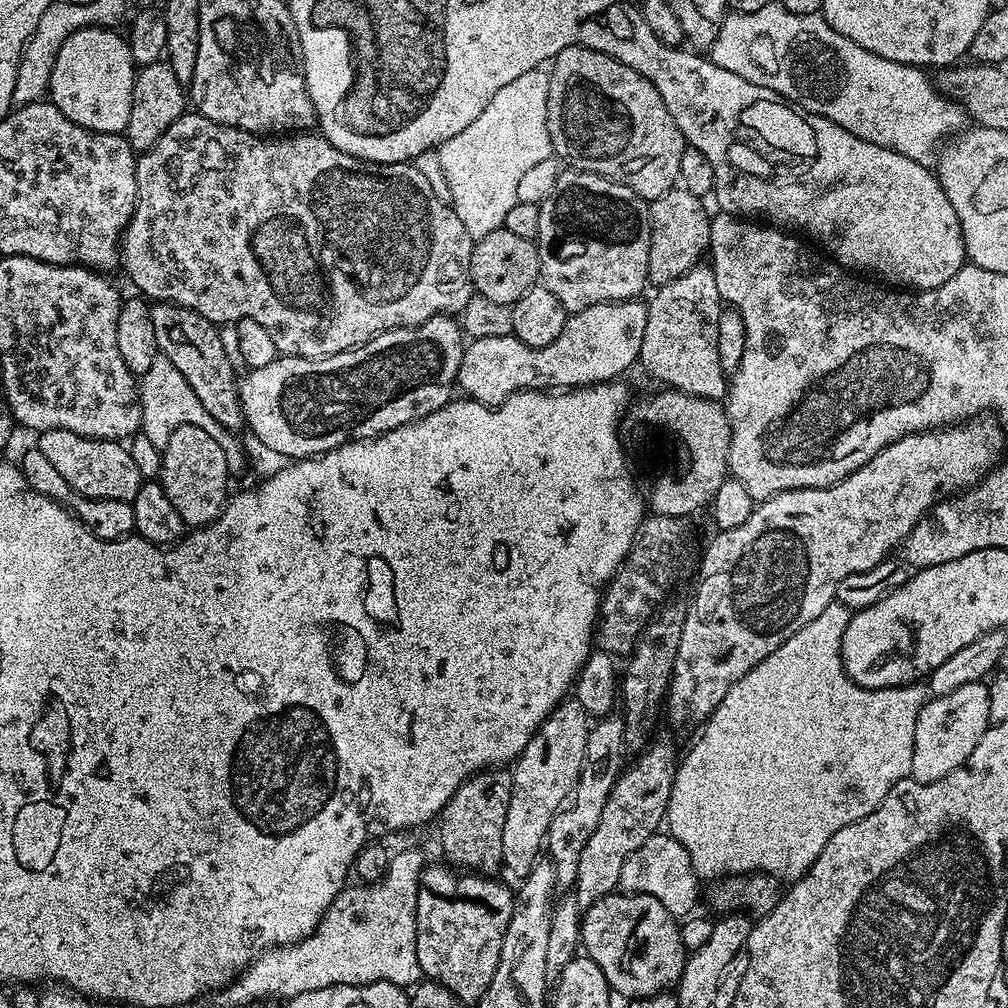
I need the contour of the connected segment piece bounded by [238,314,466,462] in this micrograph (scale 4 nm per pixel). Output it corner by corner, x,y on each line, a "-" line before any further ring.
445,314
430,318
417,328
395,328
383,332
362,346
333,356
323,356
321,360
277,355
270,366
245,371
239,377
244,423
249,433
257,435
266,446
278,450
292,462
321,456
323,452
334,450
349,440
380,436
428,416
453,399
465,347
464,329
451,315

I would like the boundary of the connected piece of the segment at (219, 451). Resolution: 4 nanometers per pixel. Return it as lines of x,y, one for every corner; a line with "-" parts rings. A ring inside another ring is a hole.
204,424
178,426
170,434
160,457
158,483
166,490
166,498
170,498
174,510
178,510
185,525
192,530
214,523
230,496
228,452
206,429

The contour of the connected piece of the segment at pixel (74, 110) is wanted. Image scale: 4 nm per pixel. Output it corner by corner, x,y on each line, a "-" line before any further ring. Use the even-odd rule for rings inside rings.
83,28
70,34
70,38
62,42
62,50
58,50
58,58
50,74
48,90
51,103
56,104
58,110
62,110
66,118
70,118
70,122
88,128
92,132
120,134
127,129
130,122
130,102
138,68
132,63
127,39
121,33
119,36
118,33
119,31
106,28

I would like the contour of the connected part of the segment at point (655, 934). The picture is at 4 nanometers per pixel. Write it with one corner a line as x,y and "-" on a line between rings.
615,892
589,905
581,915
580,941
585,955
597,962
599,969
606,975
609,988
626,1000
655,996
675,987
688,957
687,949
682,946
677,919
669,914
656,896
644,893

